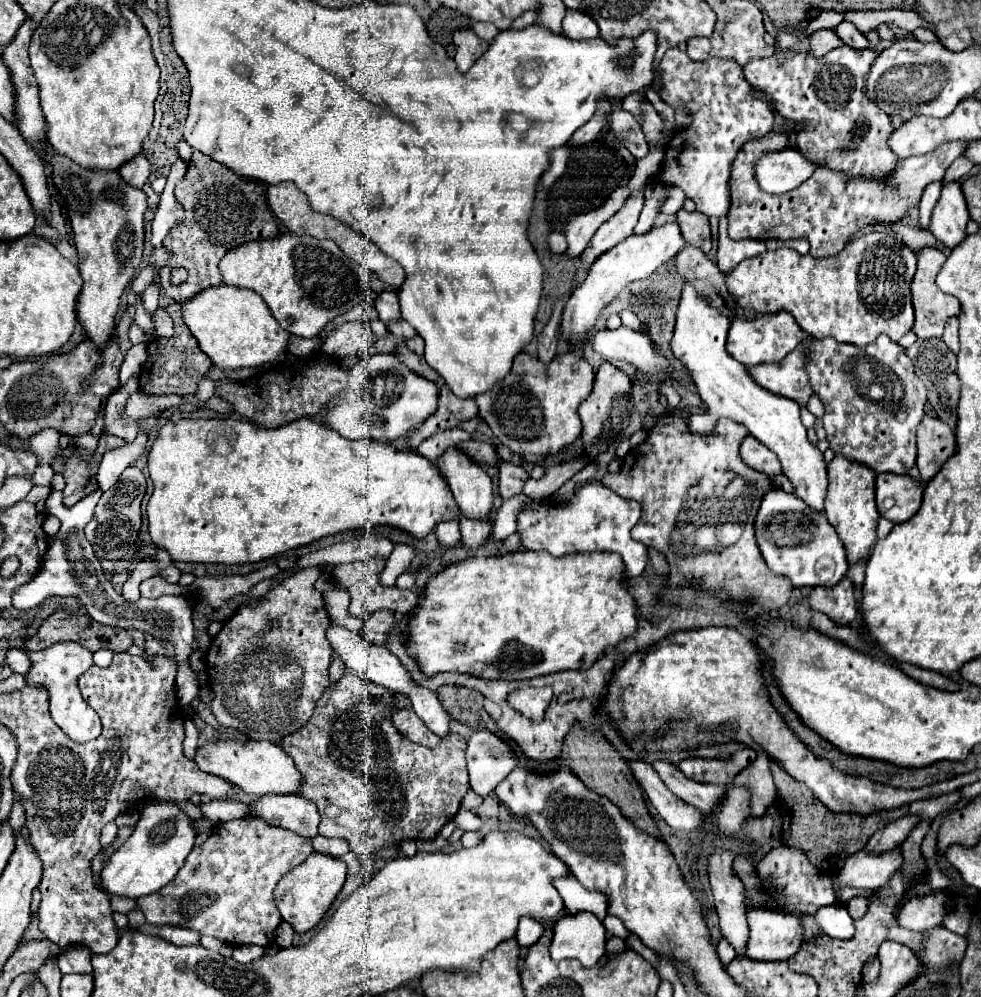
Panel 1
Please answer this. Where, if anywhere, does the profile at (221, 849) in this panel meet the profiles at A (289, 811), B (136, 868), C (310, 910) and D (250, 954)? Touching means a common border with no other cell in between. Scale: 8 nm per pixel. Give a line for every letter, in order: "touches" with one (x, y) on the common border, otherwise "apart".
A: touches (281, 827)
B: touches (173, 876)
C: touches (279, 882)
D: touches (250, 944)

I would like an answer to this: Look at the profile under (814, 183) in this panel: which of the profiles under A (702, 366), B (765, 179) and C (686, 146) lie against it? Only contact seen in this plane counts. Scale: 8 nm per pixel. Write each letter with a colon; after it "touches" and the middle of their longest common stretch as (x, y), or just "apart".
A: apart
B: touches (786, 191)
C: touches (733, 162)

